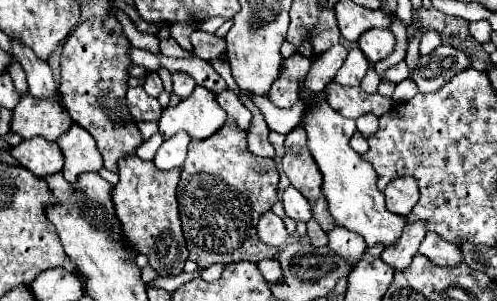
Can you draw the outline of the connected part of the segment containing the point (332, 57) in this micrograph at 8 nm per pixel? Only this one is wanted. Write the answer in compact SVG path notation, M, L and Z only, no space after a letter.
M338 43L326 53L320 53L318 57L314 57L312 67L306 75L306 87L314 93L322 91L334 79L336 71L344 65L347 55L348 51Z

